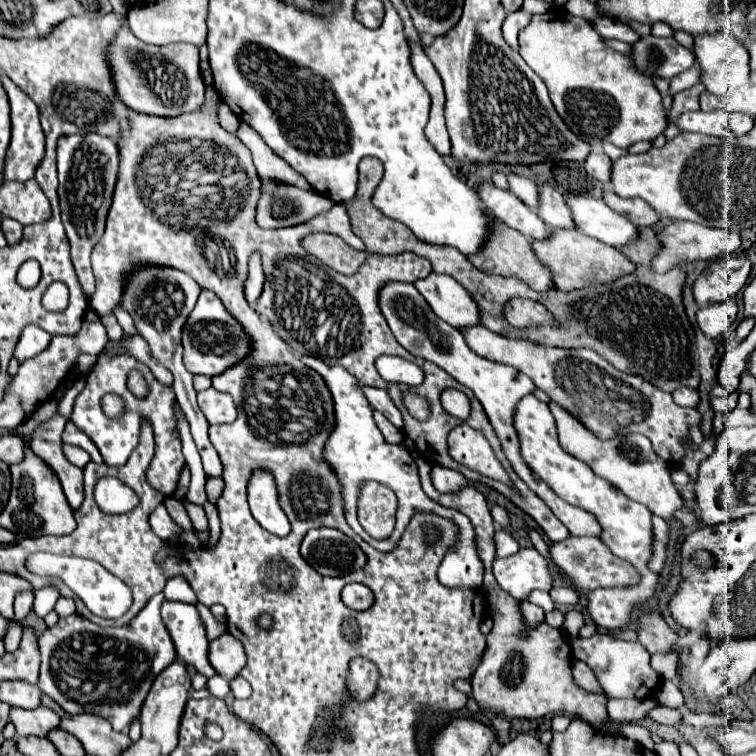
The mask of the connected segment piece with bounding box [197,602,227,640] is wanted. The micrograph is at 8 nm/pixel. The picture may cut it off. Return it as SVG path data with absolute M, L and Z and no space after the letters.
M197 602L197 610L199 610L199 614L201 614L203 622L205 622L205 628L207 628L207 638L209 638L209 640L215 640L215 638L219 638L221 634L225 634L225 632L227 632L225 624L223 624L223 622L219 622L219 620L211 614L211 610L209 610L205 604Z

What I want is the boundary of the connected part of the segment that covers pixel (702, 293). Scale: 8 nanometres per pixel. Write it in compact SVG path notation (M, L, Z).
M735 256L719 258L701 272L693 286L693 296L699 306L725 302L745 286L749 274L751 274L749 260Z

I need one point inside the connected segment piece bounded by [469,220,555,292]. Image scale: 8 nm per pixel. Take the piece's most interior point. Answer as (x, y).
(508, 253)

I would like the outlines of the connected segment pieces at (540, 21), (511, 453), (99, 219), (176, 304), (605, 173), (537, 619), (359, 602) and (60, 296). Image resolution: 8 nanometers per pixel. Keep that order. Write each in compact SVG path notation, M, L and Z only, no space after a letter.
M551 8L545 14L533 16L531 24L519 32L519 54L549 88L555 110L565 124L589 144L611 142L619 148L629 148L641 140L655 140L667 128L667 116L655 84L647 76L641 76L623 54L609 48L591 22L569 16L565 8Z
M391 282L387 284L387 288L381 292L381 310L383 316L387 318L387 324L393 332L393 336L397 338L397 342L409 350L413 356L421 356L433 364L437 364L439 368L443 368L449 376L453 376L459 384L467 386L473 390L473 394L477 396L477 400L483 404L499 440L503 446L503 452L507 456L507 460L511 462L513 470L519 474L519 478L541 498L545 500L545 504L553 510L553 514L567 526L567 530L571 532L571 536L597 536L601 532L599 522L587 512L583 512L577 506L571 506L567 502L563 502L521 458L519 452L519 440L517 440L517 430L513 428L513 416L515 416L515 404L527 396L533 394L535 384L521 372L517 372L513 366L505 366L505 364L497 364L491 362L479 354L475 354L473 350L467 348L467 342L463 338L463 334L445 324L439 316L433 316L433 310L429 308L429 304L425 304L423 296L417 292L417 288L413 284L401 284L401 282Z
M95 132L89 134L75 134L75 150L73 152L73 168L71 170L59 170L59 200L61 200L61 218L63 226L71 244L71 260L77 272L77 278L81 282L81 288L91 300L95 292L95 276L91 270L91 250L97 244L97 240L103 236L105 230L105 218L111 208L113 200L113 188L119 176L119 152L117 144L105 136L99 136Z
M147 268L141 270L137 274L133 274L133 278L127 284L127 312L133 316L135 326L139 330L139 334L149 342L151 354L153 358L157 358L163 366L167 366L173 372L173 386L175 386L175 394L177 394L177 402L181 406L181 410L185 412L185 418L191 426L191 434L193 440L197 444L197 450L201 454L203 460L203 470L207 478L221 478L223 474L223 464L221 458L217 454L217 450L213 448L213 444L209 442L207 436L207 420L201 414L197 400L195 400L195 388L193 388L193 374L185 372L183 366L183 344L181 344L181 328L185 326L185 320L189 318L189 312L195 308L197 296L199 296L199 284L195 280L191 280L189 276L185 276L179 270L173 268Z
M591 152L585 160L585 170L589 172L589 176L601 180L603 184L607 184L611 180L611 166L613 166L613 162L603 152Z
M521 602L519 608L521 608L521 616L523 616L523 620L529 628L533 628L533 626L537 626L545 620L545 612L539 606L531 604L531 602Z
M351 584L343 590L343 602L353 610L367 610L373 604L373 592L363 584Z
M53 282L43 296L43 306L53 312L65 310L67 302L69 302L69 292L67 292L65 284L61 284L61 282Z

